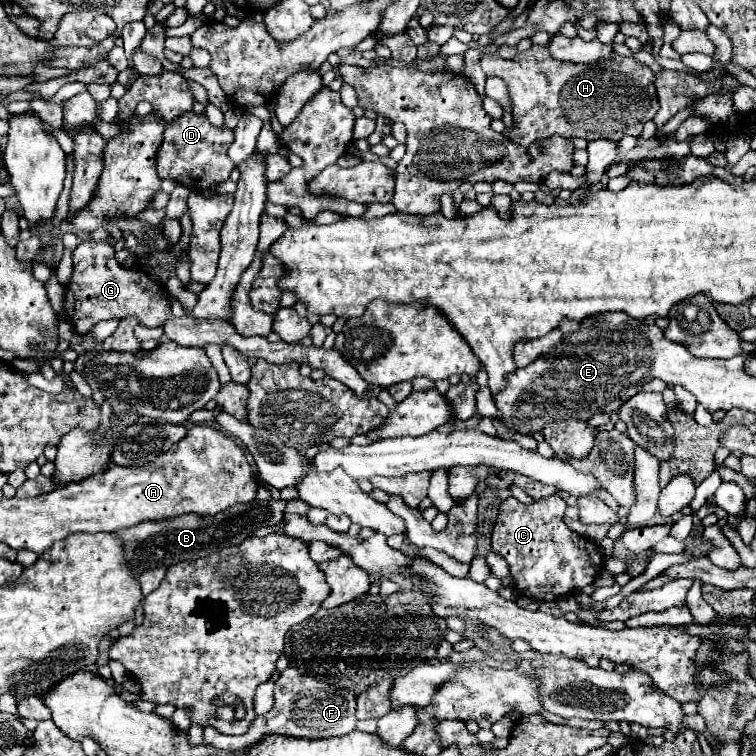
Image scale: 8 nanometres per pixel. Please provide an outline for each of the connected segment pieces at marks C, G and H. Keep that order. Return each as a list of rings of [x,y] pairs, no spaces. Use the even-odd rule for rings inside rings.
[[[555,494],[529,506],[521,504],[513,496],[501,504],[491,532],[491,548],[509,562],[519,596],[537,602],[551,602],[563,594],[595,582],[599,572],[599,548],[591,540],[575,534],[565,526],[565,508],[565,500]]]
[[[83,242],[73,252],[73,278],[65,292],[65,312],[77,334],[87,334],[97,322],[135,316],[143,326],[159,326],[171,318],[165,288],[139,270],[121,270],[109,242]]]
[[[531,46],[511,60],[503,60],[499,54],[489,52],[481,58],[481,68],[485,76],[499,76],[505,80],[513,100],[513,130],[507,128],[502,134],[523,146],[531,146],[553,134],[585,140],[641,136],[643,124],[653,120],[659,110],[653,70],[621,54],[591,64],[567,64],[551,58],[545,46]]]

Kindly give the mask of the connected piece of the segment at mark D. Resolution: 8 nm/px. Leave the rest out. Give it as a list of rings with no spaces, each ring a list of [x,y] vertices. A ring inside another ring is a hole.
[[[185,112],[177,116],[165,130],[163,142],[157,150],[157,174],[161,180],[169,178],[175,184],[181,184],[189,188],[191,192],[205,192],[213,190],[219,184],[229,180],[231,170],[235,168],[235,162],[227,156],[227,150],[233,140],[233,130],[227,126],[213,126],[205,114]]]

